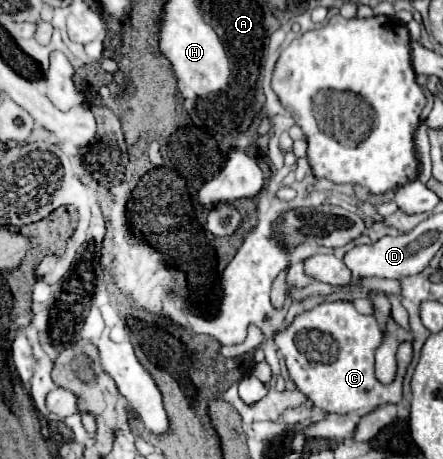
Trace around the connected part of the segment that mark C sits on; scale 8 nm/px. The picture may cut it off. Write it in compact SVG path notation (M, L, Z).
M345 300L317 304L315 308L297 316L289 328L281 330L275 336L275 344L285 358L291 380L307 396L307 400L311 400L313 406L321 408L327 414L349 414L355 418L363 418L387 402L399 404L403 398L403 379L413 357L412 344L402 342L399 345L396 354L398 363L396 377L391 384L381 384L375 378L375 350L381 346L381 342L383 342L383 330L379 326L377 318L359 314L355 310L355 306L351 302L345 302Z

